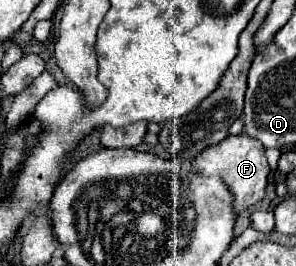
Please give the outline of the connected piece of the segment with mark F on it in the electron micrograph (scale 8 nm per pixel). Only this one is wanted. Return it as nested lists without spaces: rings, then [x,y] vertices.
[[[241,132],[237,136],[229,134],[219,144],[215,144],[211,148],[205,148],[193,160],[191,166],[193,166],[193,172],[201,174],[201,176],[223,176],[225,184],[233,190],[237,214],[241,210],[245,210],[247,206],[257,204],[265,194],[267,176],[269,176],[269,164],[267,164],[267,158],[265,158],[265,148],[263,148],[263,144],[259,144],[259,140],[247,136],[245,132]]]

